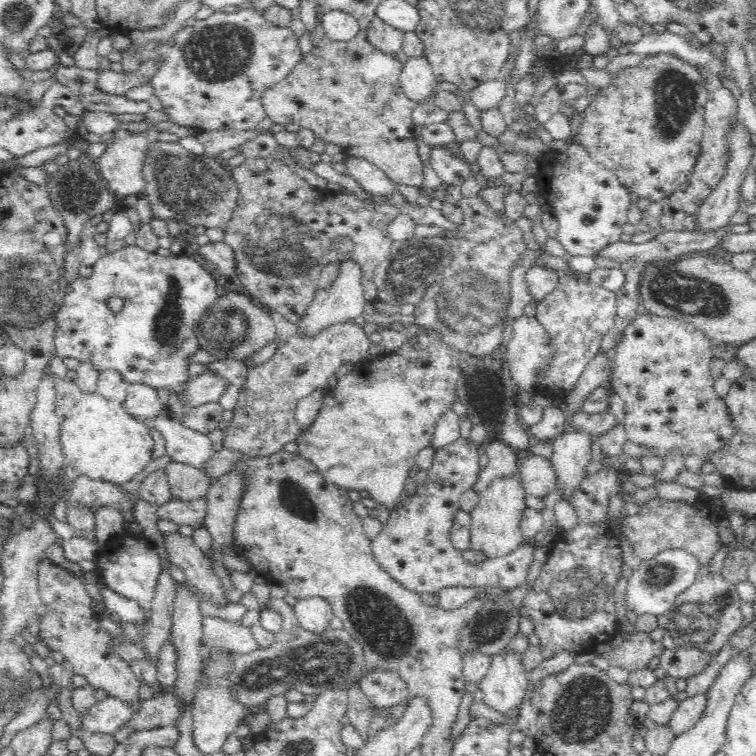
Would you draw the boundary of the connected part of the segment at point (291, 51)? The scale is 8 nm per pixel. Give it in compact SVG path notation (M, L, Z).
M239 9L227 14L217 11L208 18L185 24L172 38L155 44L150 56L152 64L158 64L156 72L149 79L153 95L160 100L168 120L197 131L215 128L256 128L265 118L261 105L262 91L273 82L284 78L301 58L298 38L289 26L278 26L266 22L261 12L253 9Z

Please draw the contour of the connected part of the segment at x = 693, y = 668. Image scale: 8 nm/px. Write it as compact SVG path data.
M676 646L672 650L663 648L659 655L659 666L666 674L686 680L708 666L714 657L692 646L690 648Z

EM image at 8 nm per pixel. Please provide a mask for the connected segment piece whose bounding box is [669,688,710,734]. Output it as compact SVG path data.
M709 688L696 691L693 695L688 695L686 700L682 700L677 704L677 709L674 711L669 724L676 731L676 734L696 726L706 710L709 694Z

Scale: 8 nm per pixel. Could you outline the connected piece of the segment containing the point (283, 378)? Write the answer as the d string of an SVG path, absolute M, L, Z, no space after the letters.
M352 321L330 326L314 339L295 335L286 340L268 362L246 374L233 410L234 418L224 430L223 446L242 455L265 457L284 450L288 442L295 442L303 430L295 414L300 398L325 389L327 379L344 364L350 362L357 366L369 360L369 335Z

